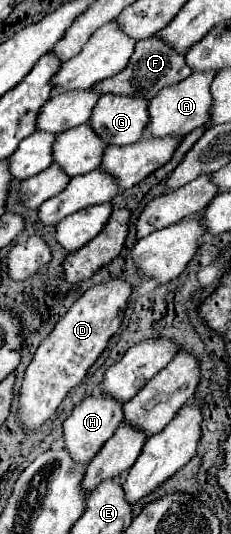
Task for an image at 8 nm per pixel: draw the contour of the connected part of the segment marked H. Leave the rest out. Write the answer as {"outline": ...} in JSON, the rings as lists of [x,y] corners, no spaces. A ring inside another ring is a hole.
{"outline":[[[94,391],[86,395],[70,413],[70,417],[64,421],[64,447],[70,451],[70,455],[76,461],[88,463],[92,457],[100,451],[100,447],[112,437],[114,429],[124,419],[124,403],[116,401],[114,397],[106,397],[102,391]]]}

